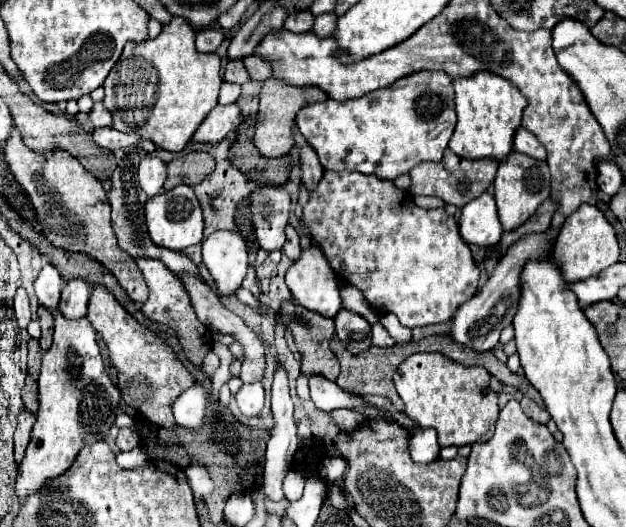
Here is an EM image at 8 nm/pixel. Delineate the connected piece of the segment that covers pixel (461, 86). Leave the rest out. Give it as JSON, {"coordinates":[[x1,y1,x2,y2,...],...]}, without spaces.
{"coordinates":[[480,71,468,79,454,79,454,105,458,113,458,125,450,139,450,149,464,159,504,159,512,151,514,131,520,127,522,111,528,105,524,95,500,75]]}

